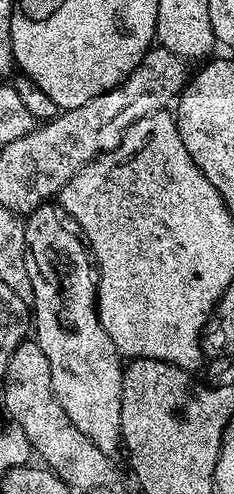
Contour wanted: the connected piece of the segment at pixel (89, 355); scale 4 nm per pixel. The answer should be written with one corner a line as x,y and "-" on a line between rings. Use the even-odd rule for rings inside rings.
85,251
80,256
68,256
68,258
64,258
64,260
58,260
58,256
56,256
56,262
58,262
57,268
62,268
62,273
64,272
64,268
66,268
66,272
70,270
70,274
66,276
66,274
62,274
62,278
66,278
66,282
62,279
62,284
66,284
66,290
68,290
68,296
70,298
74,298
72,302
66,302
64,306
62,306
62,312
64,312
64,326
68,328
72,328
76,322
80,324
80,334
55,334
54,337
39,337
38,343
42,348
43,354
46,358
49,359
50,364
50,378
53,380
53,393
56,395
56,400
58,403
61,404
63,410
65,410
66,415
70,418
70,422
74,424
82,432
82,434
86,438
90,438
90,442
94,442
94,446
98,446
98,450
102,450
103,452
107,452
109,454
115,453
115,448
118,449
121,447
122,444
122,437
120,435
120,423
122,422
122,386
124,385
124,368
122,367
122,357
119,352
117,352
116,347
114,346
114,342
109,338
106,334
106,330
100,324
100,317
98,315
98,309
96,306
96,288
90,286
88,288
88,275
93,275
94,268
93,265
90,263
90,256
87,251

